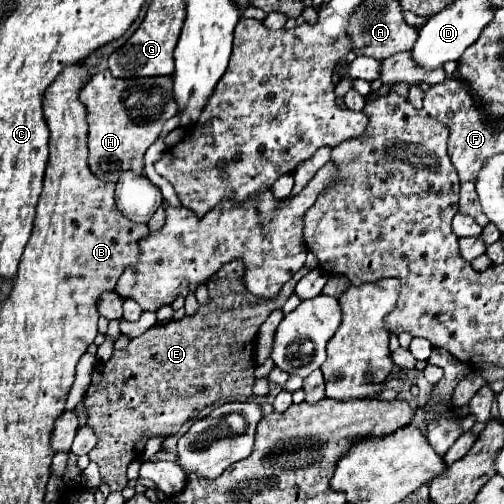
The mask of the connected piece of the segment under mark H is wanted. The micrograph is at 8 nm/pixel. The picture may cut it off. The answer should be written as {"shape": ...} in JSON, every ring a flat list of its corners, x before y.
{"shape":[[106,71,96,73,80,91,80,101,88,109,88,165,102,181,118,181,122,171,142,173,144,153,160,137,164,123,178,113,172,93,172,77,116,79]]}

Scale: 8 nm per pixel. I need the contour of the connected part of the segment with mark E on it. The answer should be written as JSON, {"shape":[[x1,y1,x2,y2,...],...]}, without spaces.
{"shape":[[234,259,226,263,218,273,206,283,210,301,200,305,194,315,186,315,178,321,168,321,164,325,154,325,144,331,140,337,130,339,128,347,114,351,108,361,98,361,92,371,92,383,86,389,82,403,86,407,88,419,86,425,92,427,98,437,96,447,88,453,88,457,98,463,102,479,110,485,112,491,122,491,128,485,126,467,130,461,140,459,144,445,152,437,168,437,178,433,180,425,194,417,206,405,212,405,226,397,250,397,252,387,256,383,254,377,254,349,256,335,260,325,266,321,272,309,282,309,284,303,294,293,297,283,288,281,280,293,272,298,262,299,252,295,244,285,244,261]]}

